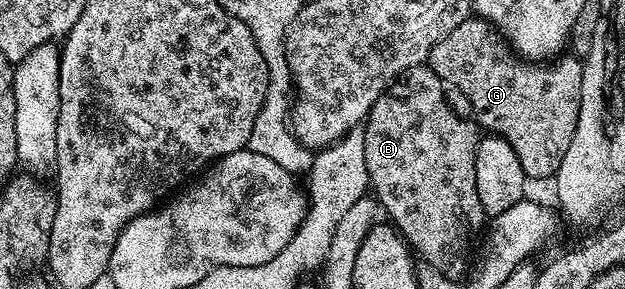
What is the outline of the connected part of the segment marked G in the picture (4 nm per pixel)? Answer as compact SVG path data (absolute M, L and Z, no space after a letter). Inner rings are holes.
M472 16L457 24L457 28L449 32L449 36L433 44L426 65L430 66L431 71L448 87L456 86L467 97L467 102L475 113L474 121L487 134L495 134L498 138L505 139L509 148L517 152L517 160L521 160L521 168L526 172L528 179L551 180L561 168L561 160L565 160L569 144L573 144L573 132L577 132L581 112L583 64L574 56L563 57L534 64L526 60L516 60L507 43L503 41L503 35L487 19Z

